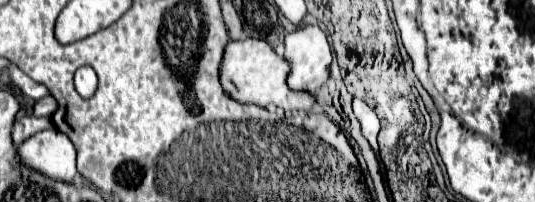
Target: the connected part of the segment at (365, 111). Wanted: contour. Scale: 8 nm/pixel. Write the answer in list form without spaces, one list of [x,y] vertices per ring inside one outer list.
[[[354,98],[354,102],[352,102],[352,110],[354,110],[354,116],[360,122],[362,136],[368,140],[368,144],[372,146],[372,150],[378,152],[378,142],[376,142],[376,136],[378,136],[378,130],[380,130],[378,116],[374,114],[374,110],[366,102],[362,102],[358,98]]]

